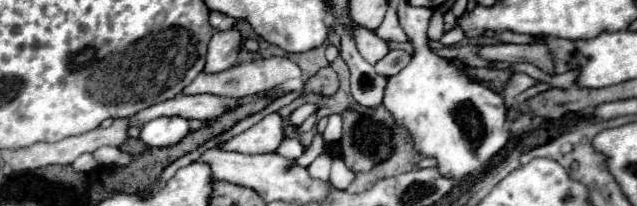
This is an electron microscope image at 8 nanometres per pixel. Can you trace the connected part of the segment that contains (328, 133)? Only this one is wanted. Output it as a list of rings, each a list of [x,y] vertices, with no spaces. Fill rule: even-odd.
[[[337,115],[329,117],[327,129],[325,129],[325,133],[323,133],[323,139],[325,139],[327,143],[335,143],[335,141],[341,139],[341,117],[337,117]]]

